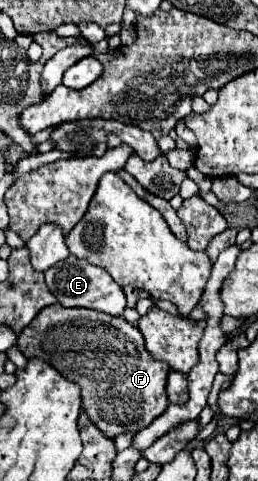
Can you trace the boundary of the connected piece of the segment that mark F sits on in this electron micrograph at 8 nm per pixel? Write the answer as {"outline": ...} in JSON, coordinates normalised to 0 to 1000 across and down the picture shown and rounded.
{"outline":[[[217,630],[171,638],[171,647],[124,663],[62,717],[93,742],[155,742],[256,788],[310,800],[318,850],[419,913],[550,896],[651,846],[643,788],[659,763],[566,730],[550,692],[481,659],[310,638],[264,642]]]}

